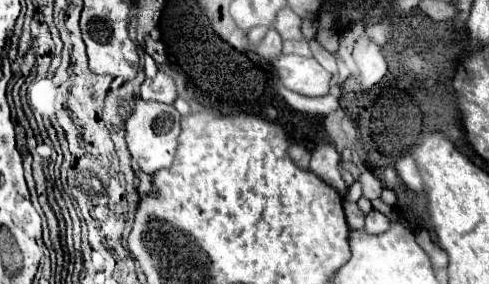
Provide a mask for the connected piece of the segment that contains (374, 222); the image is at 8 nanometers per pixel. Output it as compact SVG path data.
M371 210L365 218L365 232L367 234L381 234L383 230L389 228L389 218L385 218L381 212Z

